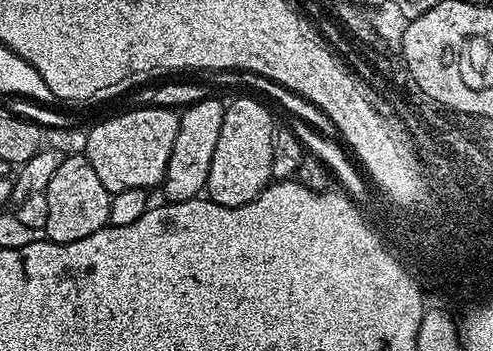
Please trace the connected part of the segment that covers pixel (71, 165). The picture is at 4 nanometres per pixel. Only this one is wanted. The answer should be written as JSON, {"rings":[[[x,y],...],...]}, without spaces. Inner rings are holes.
{"rings":[[[77,152],[62,157],[55,176],[47,184],[44,192],[47,198],[47,224],[43,234],[48,241],[71,244],[75,240],[83,240],[91,236],[91,232],[99,232],[104,226],[110,225],[109,206],[111,195],[107,188],[103,188],[95,168],[86,160],[84,153]]]}

